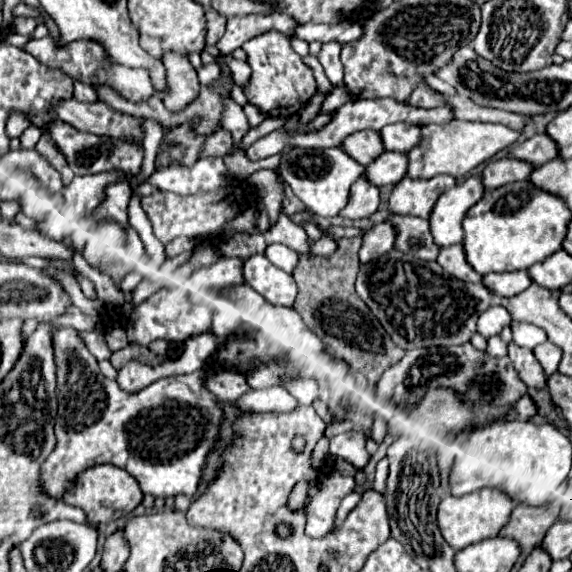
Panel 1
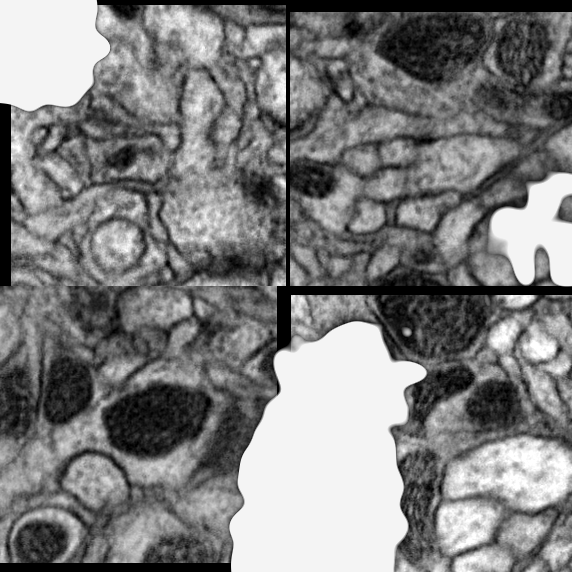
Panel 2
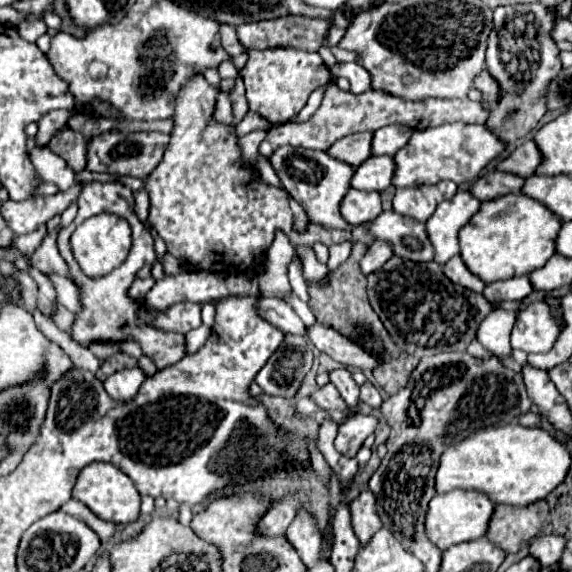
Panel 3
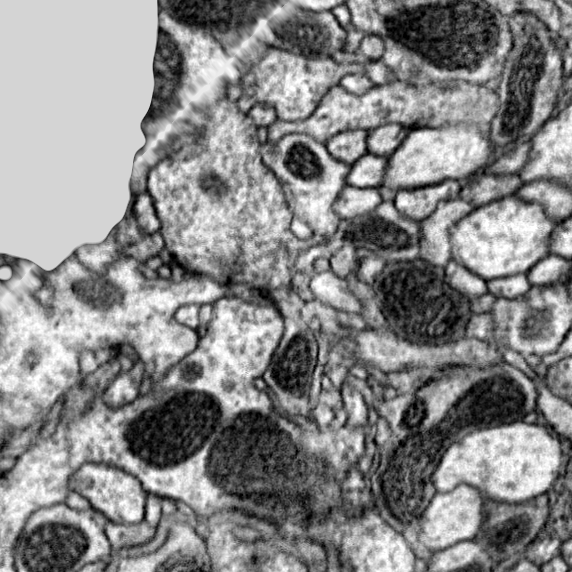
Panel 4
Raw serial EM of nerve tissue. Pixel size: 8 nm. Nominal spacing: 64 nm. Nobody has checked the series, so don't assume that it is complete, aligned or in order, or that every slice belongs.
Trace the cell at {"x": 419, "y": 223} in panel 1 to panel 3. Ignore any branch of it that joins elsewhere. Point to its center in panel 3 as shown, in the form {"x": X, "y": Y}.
{"x": 407, "y": 236}

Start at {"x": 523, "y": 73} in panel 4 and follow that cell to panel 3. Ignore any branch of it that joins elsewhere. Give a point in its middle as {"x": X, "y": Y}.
{"x": 522, "y": 58}

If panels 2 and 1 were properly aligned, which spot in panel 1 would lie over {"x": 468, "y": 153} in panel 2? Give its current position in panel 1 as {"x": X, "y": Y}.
{"x": 459, "y": 138}

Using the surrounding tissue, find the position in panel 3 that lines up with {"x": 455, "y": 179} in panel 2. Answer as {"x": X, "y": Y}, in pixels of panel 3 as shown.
{"x": 452, "y": 167}

